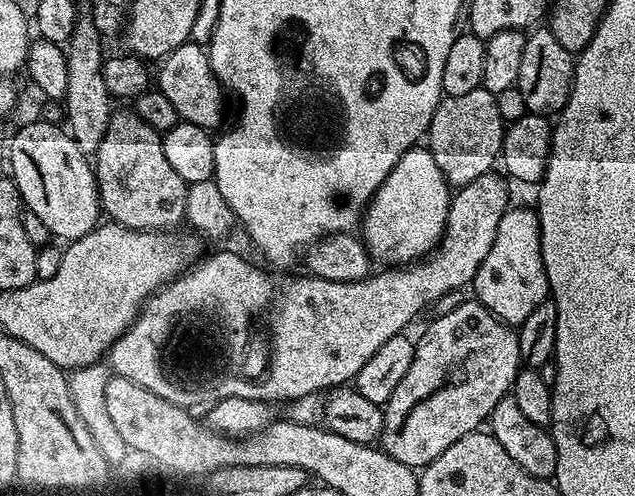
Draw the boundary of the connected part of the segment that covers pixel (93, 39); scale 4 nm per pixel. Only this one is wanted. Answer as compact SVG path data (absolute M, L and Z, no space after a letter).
M79 16L74 23L74 30L70 32L70 39L64 46L66 63L68 67L68 91L64 98L64 125L70 137L80 147L80 151L87 155L97 154L100 143L108 131L108 123L112 116L112 96L105 86L102 78L102 64L104 53L102 53L102 37L98 34L98 29L88 18Z

